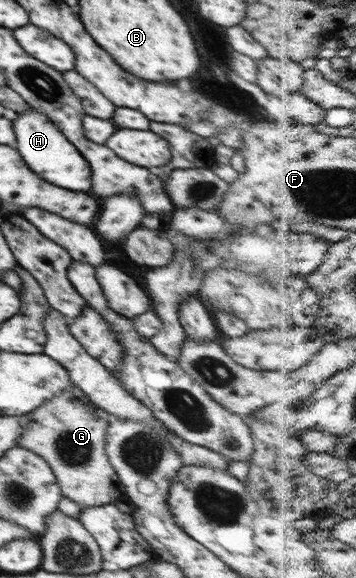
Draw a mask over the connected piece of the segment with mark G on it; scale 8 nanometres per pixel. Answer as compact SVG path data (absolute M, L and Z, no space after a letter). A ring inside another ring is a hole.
M70 384L52 401L31 411L25 432L17 439L18 446L42 456L52 468L63 497L79 506L94 507L112 504L125 498L125 489L105 452L107 427L111 416L95 406L78 386Z

